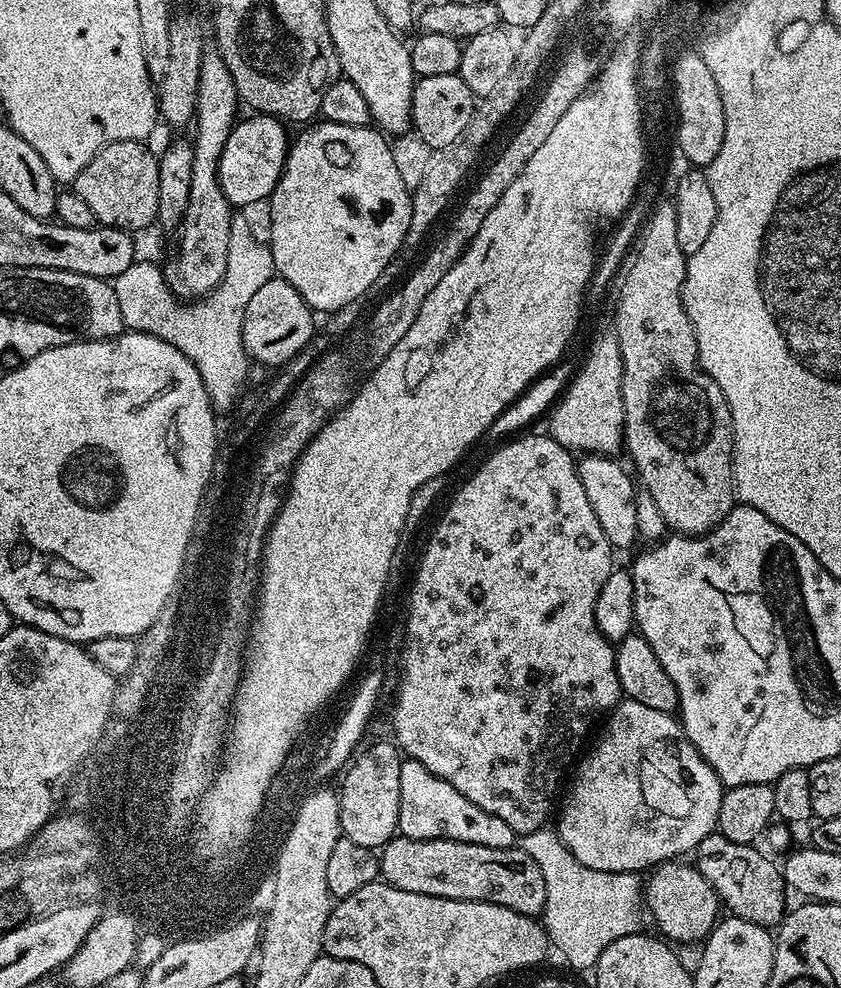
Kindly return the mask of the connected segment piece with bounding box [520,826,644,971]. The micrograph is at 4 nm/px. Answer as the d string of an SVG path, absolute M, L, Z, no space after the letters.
M548 826L521 837L520 847L542 870L546 883L542 923L551 945L560 948L572 967L593 969L610 942L641 929L643 885L635 873L590 870L573 857L569 848L561 843L559 833Z

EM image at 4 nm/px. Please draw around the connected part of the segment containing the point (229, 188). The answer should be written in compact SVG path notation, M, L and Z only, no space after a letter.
M263 114L249 115L249 120L241 119L233 128L218 166L222 192L229 204L244 210L247 204L256 204L259 200L267 201L278 186L278 178L284 173L284 163L288 157L290 135L285 121L275 116Z

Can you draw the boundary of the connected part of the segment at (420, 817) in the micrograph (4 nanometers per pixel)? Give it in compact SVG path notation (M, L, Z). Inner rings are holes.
M407 758L400 761L398 774L398 832L399 835L415 840L433 840L446 838L454 842L474 842L474 846L490 846L491 848L515 848L518 837L502 818L494 818L494 814L486 814L482 806L470 802L470 798L454 790L450 782L430 774L422 762Z

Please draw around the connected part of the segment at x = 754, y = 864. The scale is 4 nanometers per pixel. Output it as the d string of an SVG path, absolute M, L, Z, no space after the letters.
M719 830L712 832L696 847L694 867L714 886L721 905L731 915L746 922L760 924L766 929L779 925L786 915L784 892L786 885L781 865L759 852L759 847L730 842Z

